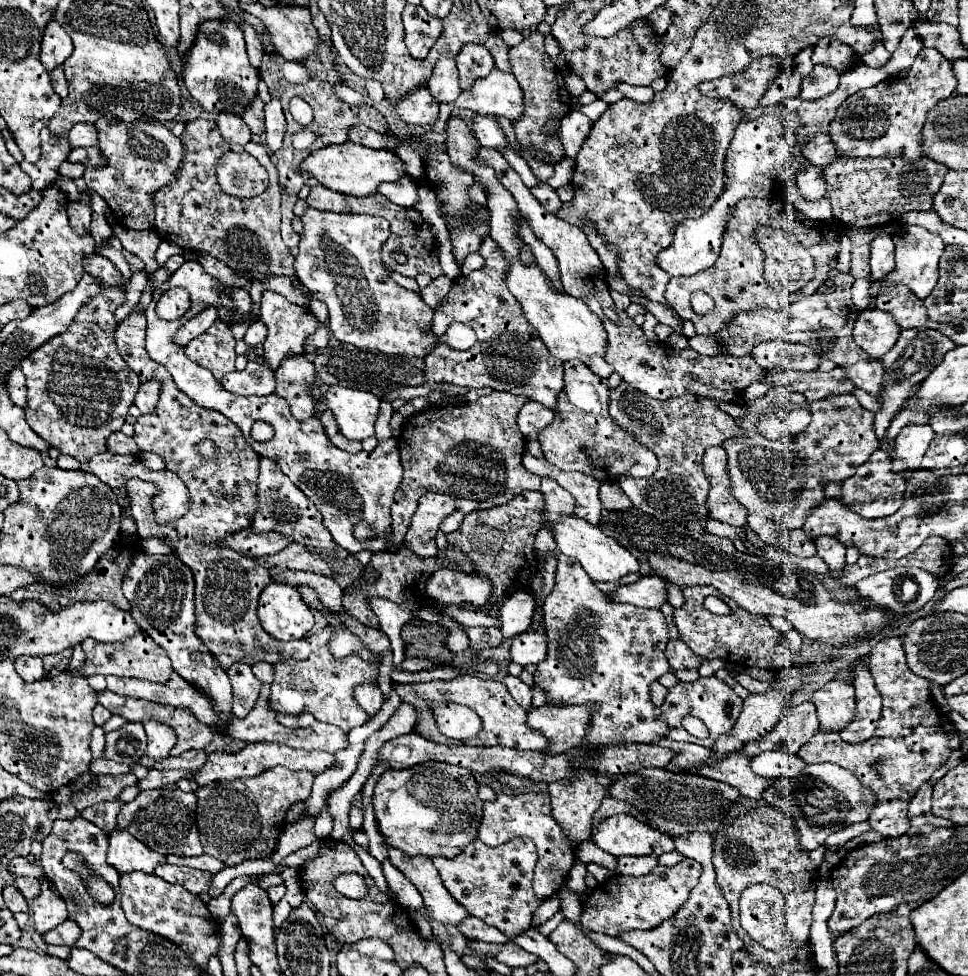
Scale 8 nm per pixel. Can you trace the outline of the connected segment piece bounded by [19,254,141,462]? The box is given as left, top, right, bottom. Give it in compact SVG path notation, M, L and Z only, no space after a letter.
M89 254L83 258L83 270L91 276L95 276L101 284L101 292L79 310L79 314L73 318L71 326L33 350L23 362L21 370L27 380L27 406L25 410L25 420L35 430L41 438L45 438L53 448L57 448L61 454L69 454L77 458L79 462L87 462L91 456L101 454L105 448L105 440L109 438L111 432L121 430L127 410L133 404L133 398L139 390L139 376L127 366L127 362L119 356L117 344L115 344L115 330L117 330L117 320L113 312L125 304L125 290L123 290L123 276L119 270L103 256L99 254Z

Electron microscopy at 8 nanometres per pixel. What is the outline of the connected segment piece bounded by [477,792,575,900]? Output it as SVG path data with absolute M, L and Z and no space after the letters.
M497 794L495 802L485 802L483 818L479 824L477 838L487 846L499 846L501 842L513 840L517 836L527 836L537 846L537 866L533 876L533 892L537 898L545 900L565 884L567 874L575 862L575 848L569 846L567 838L563 836L559 824L553 820L551 814L551 798L549 794Z

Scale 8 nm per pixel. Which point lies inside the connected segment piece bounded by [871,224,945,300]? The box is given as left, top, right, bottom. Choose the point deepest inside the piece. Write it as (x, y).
(917, 251)

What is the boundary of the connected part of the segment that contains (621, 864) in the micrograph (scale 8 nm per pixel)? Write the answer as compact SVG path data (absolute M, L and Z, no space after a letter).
M649 854L649 856L623 856L623 858L617 858L617 870L615 872L627 874L627 876L645 876L655 866L657 866L657 856L655 854Z

